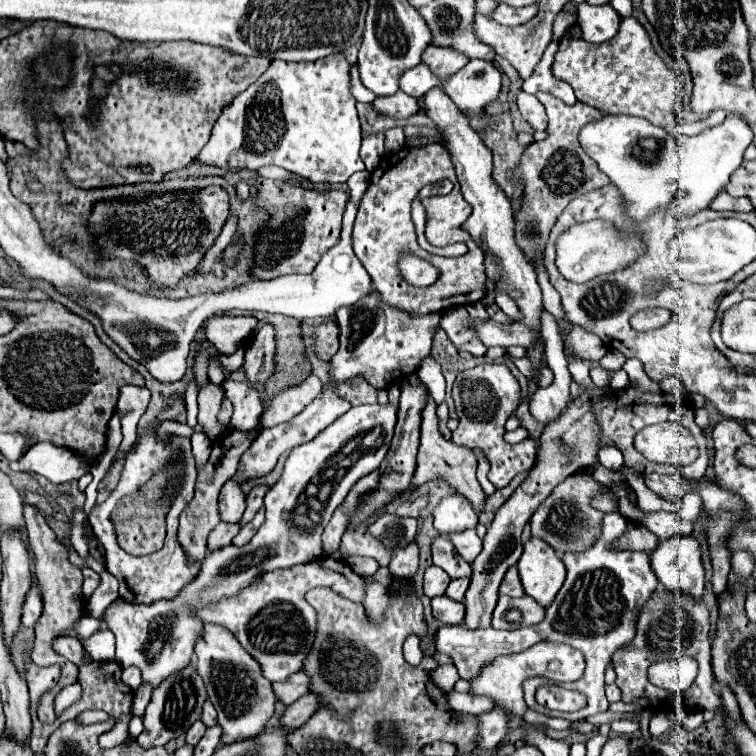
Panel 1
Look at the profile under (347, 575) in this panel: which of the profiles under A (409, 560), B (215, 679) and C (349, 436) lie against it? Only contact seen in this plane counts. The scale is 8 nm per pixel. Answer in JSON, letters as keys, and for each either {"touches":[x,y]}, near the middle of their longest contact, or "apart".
{"A":{"touches":[390,572]},"B":{"touches":[243,647]},"C":{"touches":[251,583]}}

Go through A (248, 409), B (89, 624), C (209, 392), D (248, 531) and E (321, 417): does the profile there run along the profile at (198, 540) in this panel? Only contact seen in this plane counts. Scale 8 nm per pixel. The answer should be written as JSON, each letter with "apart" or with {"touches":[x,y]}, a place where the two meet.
{"A":{"touches":[240,430]},"B":"apart","C":{"touches":[220,436]},"D":"apart","E":{"touches":[242,454]}}

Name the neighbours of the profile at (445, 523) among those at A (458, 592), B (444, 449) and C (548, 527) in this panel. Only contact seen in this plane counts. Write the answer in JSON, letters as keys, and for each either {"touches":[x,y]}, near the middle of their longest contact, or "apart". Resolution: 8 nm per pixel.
{"A":"apart","B":{"touches":[469,500]},"C":"apart"}

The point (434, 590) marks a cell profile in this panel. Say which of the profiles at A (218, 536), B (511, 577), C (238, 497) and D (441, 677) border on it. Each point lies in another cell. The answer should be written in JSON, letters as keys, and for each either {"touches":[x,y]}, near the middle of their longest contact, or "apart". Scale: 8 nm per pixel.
{"A":"apart","B":"apart","C":"apart","D":"apart"}

